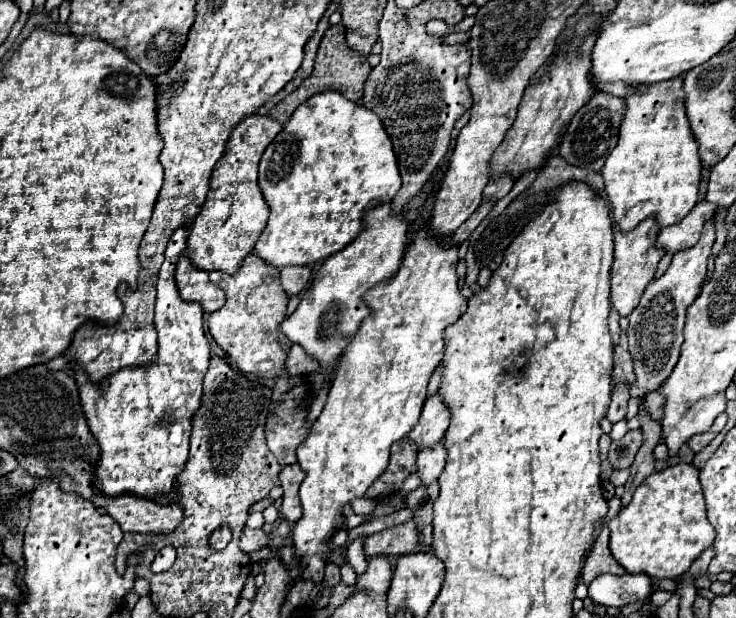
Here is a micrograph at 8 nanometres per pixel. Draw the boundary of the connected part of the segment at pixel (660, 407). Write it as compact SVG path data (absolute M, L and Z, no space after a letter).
M650 392L646 398L644 398L644 410L648 412L648 416L656 422L660 422L660 418L664 416L664 396L660 392Z

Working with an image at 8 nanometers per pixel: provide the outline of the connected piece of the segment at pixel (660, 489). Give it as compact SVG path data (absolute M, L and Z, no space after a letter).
M686 462L652 472L634 492L632 502L608 522L610 552L626 572L644 572L650 578L676 580L688 572L690 564L708 548L714 538L714 526L706 518L706 502L698 482L698 468Z

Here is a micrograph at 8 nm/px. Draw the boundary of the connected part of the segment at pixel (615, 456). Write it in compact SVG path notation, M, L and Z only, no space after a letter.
M630 430L622 440L612 442L610 452L608 452L610 464L614 468L630 468L630 464L634 462L634 456L636 456L640 446L642 446L642 432Z

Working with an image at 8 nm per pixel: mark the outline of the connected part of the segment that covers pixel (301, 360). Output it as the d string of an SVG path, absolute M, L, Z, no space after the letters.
M292 346L286 360L286 372L290 376L300 376L300 374L310 374L314 370L318 370L318 362L312 356L308 356L302 346Z

